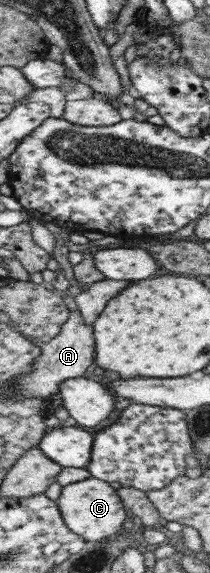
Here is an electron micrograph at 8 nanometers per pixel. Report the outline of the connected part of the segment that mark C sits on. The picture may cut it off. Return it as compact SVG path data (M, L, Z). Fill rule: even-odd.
M96 477L64 486L62 496L57 502L67 526L87 543L100 542L123 533L122 525L130 516L120 495L116 493L116 489L110 485L110 482L102 481Z

